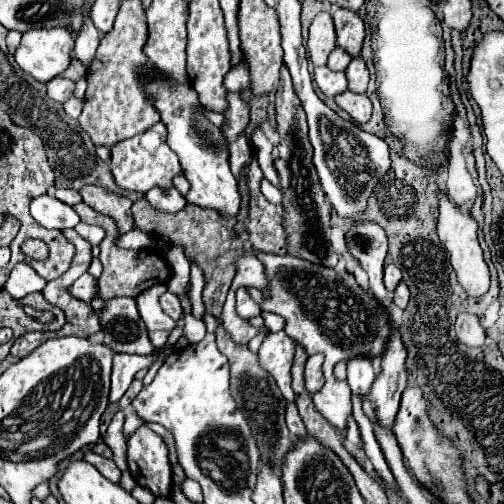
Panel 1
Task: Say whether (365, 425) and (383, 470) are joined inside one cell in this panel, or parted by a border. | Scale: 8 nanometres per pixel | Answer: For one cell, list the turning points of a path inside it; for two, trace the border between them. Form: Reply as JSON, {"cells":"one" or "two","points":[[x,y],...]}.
{"cells":"one","points":[[372,448]]}

